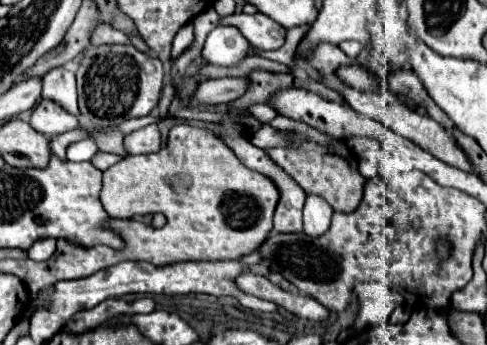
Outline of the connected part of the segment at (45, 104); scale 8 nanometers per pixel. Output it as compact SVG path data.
M41 99L31 113L31 125L35 131L51 137L75 129L79 125L79 119L75 115L69 115L59 103L53 103L51 99Z

